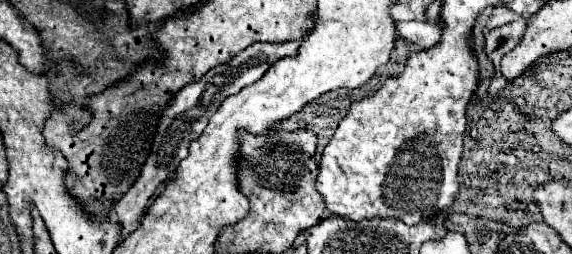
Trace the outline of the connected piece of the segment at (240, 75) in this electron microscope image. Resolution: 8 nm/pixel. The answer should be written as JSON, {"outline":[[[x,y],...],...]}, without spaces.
{"outline":[[[301,41],[253,43],[247,49],[243,49],[237,57],[233,57],[233,61],[213,67],[199,81],[187,85],[185,89],[181,89],[171,99],[171,103],[161,113],[161,119],[159,119],[159,125],[157,125],[157,133],[155,133],[155,139],[153,139],[153,147],[151,147],[151,153],[149,153],[147,161],[141,167],[139,179],[115,203],[115,213],[119,215],[119,221],[123,223],[123,227],[129,227],[131,223],[143,219],[147,201],[155,193],[155,187],[159,183],[167,181],[169,173],[175,173],[177,165],[187,157],[187,149],[189,149],[191,139],[195,139],[195,137],[199,137],[203,133],[203,129],[209,123],[209,117],[219,109],[223,99],[233,95],[233,93],[239,93],[243,87],[259,81],[265,75],[265,71],[269,69],[269,65],[273,65],[275,61],[285,59],[285,57],[295,57],[297,51],[299,51],[299,45],[301,45]]]}

